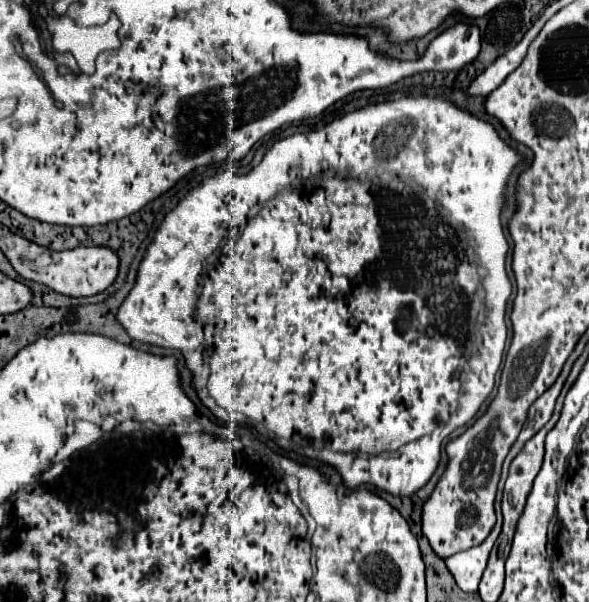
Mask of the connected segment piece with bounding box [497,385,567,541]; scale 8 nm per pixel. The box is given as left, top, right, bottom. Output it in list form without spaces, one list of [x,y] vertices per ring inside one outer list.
[[[565,385],[561,389],[561,395],[557,399],[557,405],[555,405],[555,411],[553,411],[553,417],[549,419],[549,423],[539,431],[535,433],[535,437],[531,437],[531,441],[525,443],[525,447],[519,451],[519,455],[511,461],[511,467],[509,467],[509,477],[505,481],[505,489],[503,489],[503,501],[501,501],[501,511],[503,511],[503,529],[501,529],[501,535],[497,541],[513,541],[513,533],[515,533],[515,525],[517,525],[517,519],[521,517],[523,513],[523,505],[525,505],[525,499],[527,499],[527,493],[531,491],[531,485],[533,485],[533,479],[535,475],[539,473],[541,469],[541,463],[543,463],[543,441],[545,441],[545,435],[549,429],[553,429],[553,425],[557,423],[559,419],[559,413],[561,413],[561,407],[563,407],[563,401],[561,397],[565,397],[567,391],[565,391]]]

